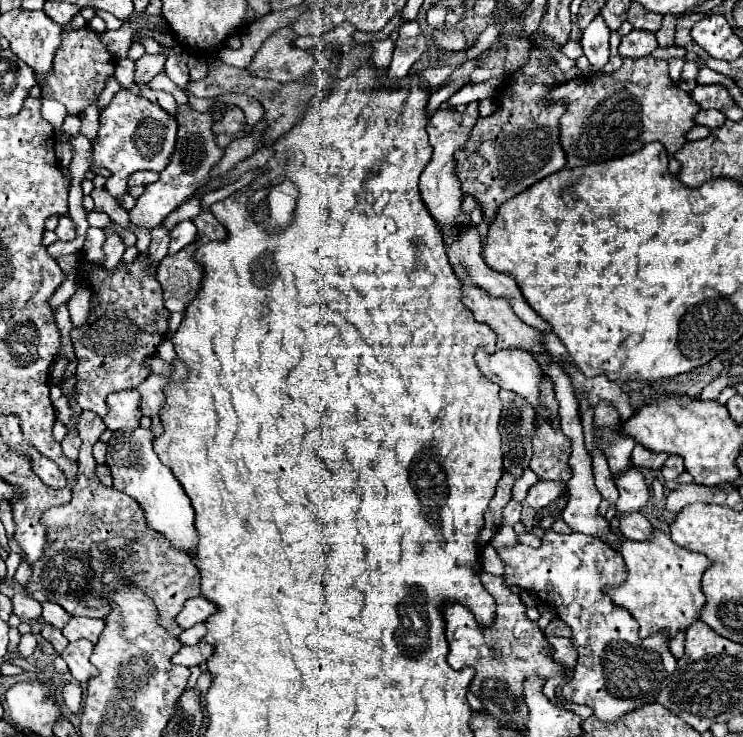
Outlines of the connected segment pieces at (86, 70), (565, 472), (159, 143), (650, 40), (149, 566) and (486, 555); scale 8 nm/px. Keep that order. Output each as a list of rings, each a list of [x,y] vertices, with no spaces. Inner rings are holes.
[[[84,27],[78,31],[64,31],[62,43],[54,55],[54,69],[48,75],[48,89],[42,89],[42,97],[56,99],[66,105],[70,115],[82,113],[104,89],[106,79],[114,73],[116,59],[108,53],[100,35]]]
[[[548,423],[540,425],[534,435],[534,457],[530,469],[538,473],[540,479],[568,481],[572,471],[568,465],[572,441],[560,431],[552,429]]]
[[[120,89],[114,99],[100,113],[100,129],[92,143],[90,163],[96,167],[108,167],[112,177],[106,181],[106,191],[118,199],[128,193],[128,177],[140,169],[162,171],[168,165],[168,157],[176,143],[176,119],[160,105],[144,99],[132,89]]]
[[[632,29],[622,39],[618,53],[620,53],[620,57],[642,57],[642,55],[650,55],[656,47],[658,47],[658,43],[656,43],[654,33]]]
[[[82,411],[76,429],[82,437],[82,447],[78,459],[78,477],[76,485],[72,487],[72,501],[44,513],[42,521],[48,525],[48,545],[44,557],[32,567],[32,579],[26,589],[36,601],[58,603],[70,615],[104,619],[110,609],[106,601],[100,599],[100,575],[106,569],[104,563],[108,553],[116,551],[124,573],[130,575],[136,585],[144,587],[154,599],[160,611],[160,625],[178,637],[182,629],[176,625],[174,617],[184,609],[188,599],[200,595],[198,569],[188,553],[176,549],[162,533],[148,529],[148,523],[144,523],[144,511],[140,505],[136,505],[134,497],[128,497],[114,487],[104,487],[98,481],[94,473],[96,461],[92,457],[92,447],[106,431],[104,421],[92,411]]]
[[[490,543],[482,547],[480,563],[482,563],[482,569],[490,575],[502,575],[504,573],[504,563],[498,559],[498,553],[494,551],[494,547]]]

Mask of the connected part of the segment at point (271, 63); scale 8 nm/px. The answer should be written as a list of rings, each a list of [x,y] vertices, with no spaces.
[[[288,27],[274,31],[256,53],[248,71],[256,77],[274,79],[274,81],[296,81],[308,79],[316,65],[316,59],[310,51],[294,47],[297,35]]]

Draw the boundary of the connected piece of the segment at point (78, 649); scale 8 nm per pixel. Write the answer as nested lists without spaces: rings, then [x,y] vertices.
[[[76,641],[76,643],[70,643],[60,655],[64,657],[64,661],[68,663],[68,669],[72,673],[72,677],[80,683],[86,683],[90,677],[94,677],[98,671],[96,667],[90,663],[90,655],[92,655],[92,649],[94,649],[94,643],[90,641]]]

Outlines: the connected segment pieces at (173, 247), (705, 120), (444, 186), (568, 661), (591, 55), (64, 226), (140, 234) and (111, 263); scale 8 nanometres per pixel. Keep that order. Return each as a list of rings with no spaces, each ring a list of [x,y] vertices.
[[[180,221],[170,231],[170,253],[178,253],[186,245],[190,245],[196,239],[196,225],[192,221]]]
[[[708,109],[708,111],[700,111],[698,115],[696,115],[696,123],[700,123],[700,125],[706,125],[706,127],[710,127],[710,129],[716,129],[718,125],[722,125],[726,119],[724,119],[724,115],[720,115],[720,111],[716,111],[716,109]]]
[[[474,101],[462,113],[444,113],[444,109],[438,109],[428,121],[426,131],[428,131],[434,155],[432,155],[432,161],[428,163],[428,167],[420,175],[420,193],[422,193],[422,199],[424,199],[430,215],[436,221],[444,221],[448,225],[450,223],[454,223],[454,225],[468,225],[470,223],[469,215],[462,211],[462,193],[460,193],[460,181],[456,181],[454,153],[464,149],[464,145],[468,143],[470,131],[476,125],[478,117],[480,117],[478,103]]]
[[[548,637],[548,643],[554,649],[554,659],[562,665],[568,665],[570,669],[574,669],[576,665],[576,649],[572,647],[572,643],[568,639],[560,639],[560,637]]]
[[[600,15],[594,17],[594,21],[584,29],[582,33],[582,47],[584,55],[592,63],[594,69],[602,69],[608,63],[608,39],[610,39],[610,29],[604,25],[604,19]]]
[[[62,215],[56,227],[56,235],[60,241],[72,241],[76,237],[76,225],[72,223],[72,219],[68,215]]]
[[[136,229],[134,234],[136,235],[138,239],[136,243],[136,248],[138,249],[138,251],[143,253],[148,252],[149,245],[151,242],[150,231],[146,231],[143,229]]]
[[[103,228],[103,231],[106,233],[106,245],[104,245],[106,261],[104,261],[104,269],[106,271],[114,271],[118,267],[118,263],[120,263],[124,245],[122,245],[122,239],[116,233],[112,233],[108,228]]]

